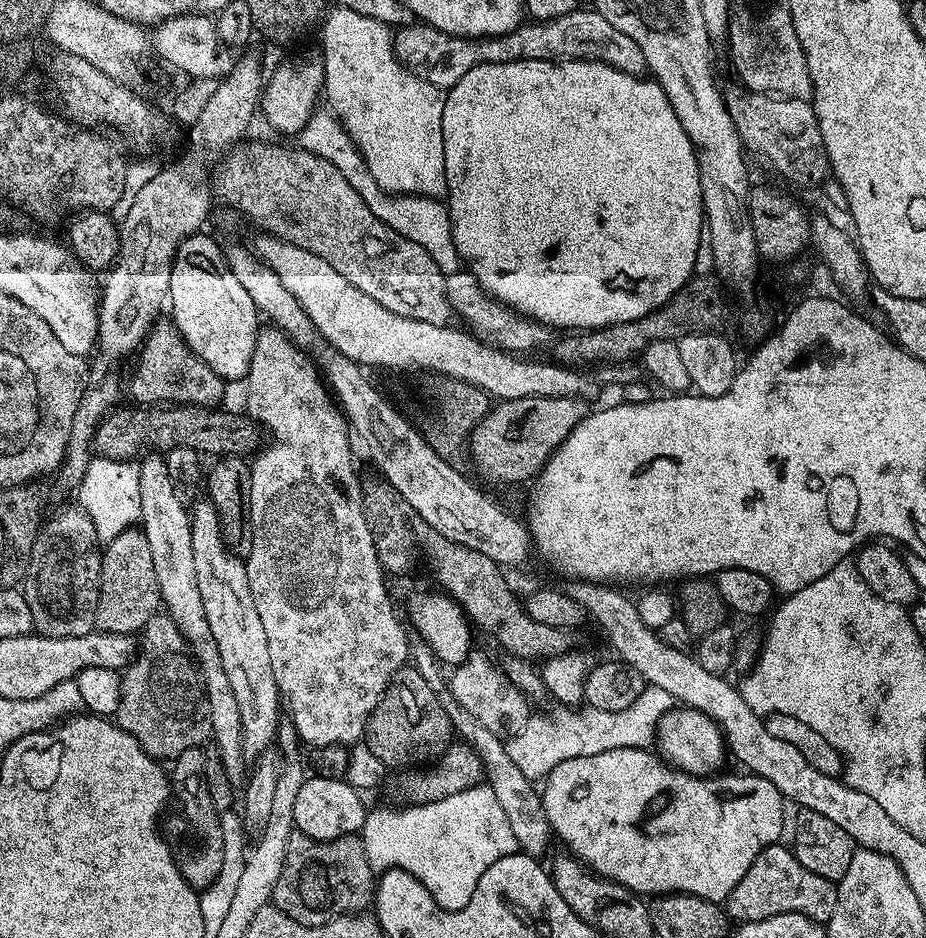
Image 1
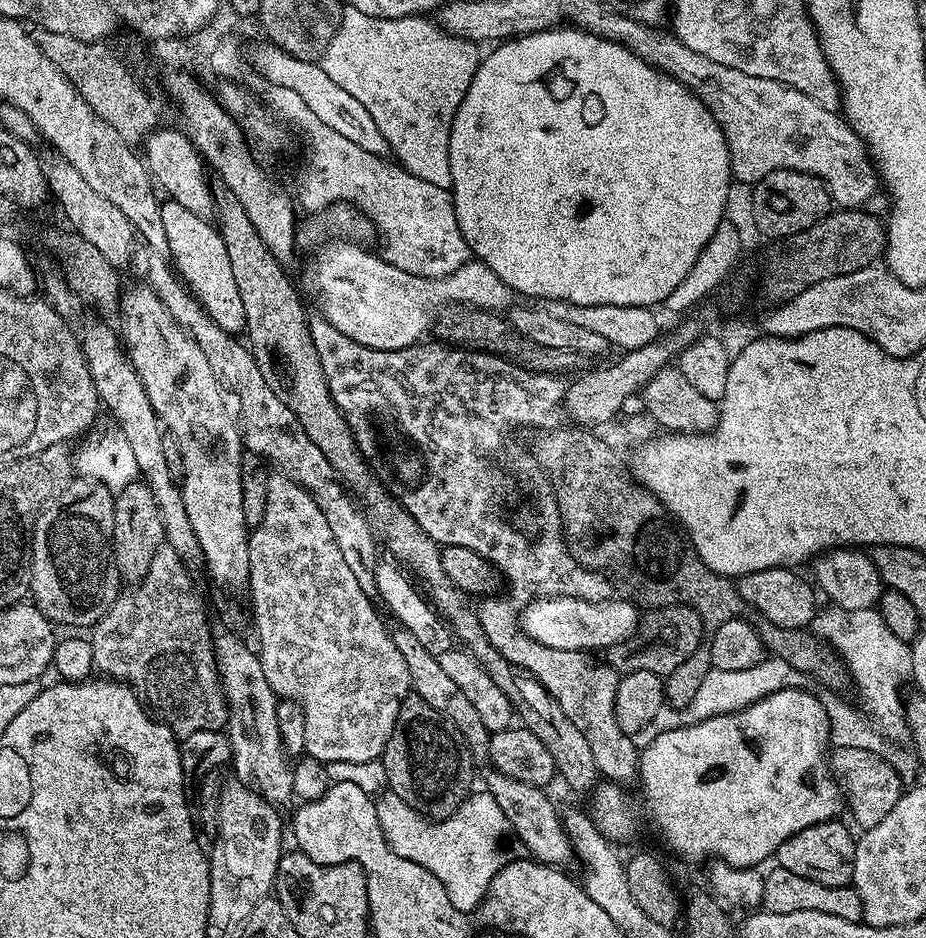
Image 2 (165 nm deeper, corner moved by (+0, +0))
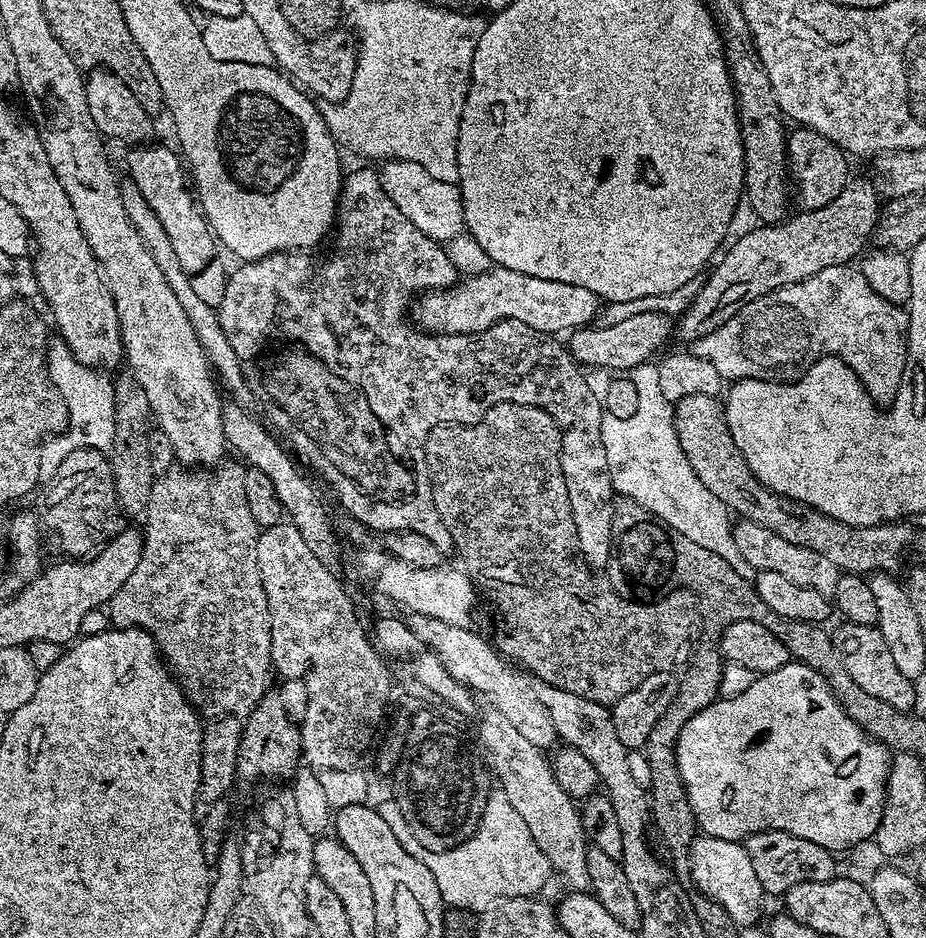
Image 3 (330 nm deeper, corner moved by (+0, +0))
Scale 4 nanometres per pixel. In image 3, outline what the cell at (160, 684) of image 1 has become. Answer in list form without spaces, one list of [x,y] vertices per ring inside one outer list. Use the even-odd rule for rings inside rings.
[[[239,463],[227,464],[215,470],[193,470],[188,466],[175,466],[176,468],[170,469],[165,476],[155,477],[146,509],[148,517],[144,520],[144,528],[142,527],[144,537],[142,558],[138,558],[138,567],[135,568],[134,574],[130,574],[126,582],[122,582],[122,590],[118,590],[118,594],[114,594],[114,598],[106,605],[106,612],[112,615],[111,623],[115,627],[140,628],[156,639],[156,647],[160,649],[165,665],[176,677],[177,684],[184,689],[186,699],[204,718],[217,716],[247,718],[269,691],[268,683],[271,682],[272,676],[274,677],[270,606],[266,602],[266,590],[262,590],[262,574],[258,570],[258,542],[262,529],[254,522],[254,517],[250,515],[250,505],[246,502],[245,469]]]

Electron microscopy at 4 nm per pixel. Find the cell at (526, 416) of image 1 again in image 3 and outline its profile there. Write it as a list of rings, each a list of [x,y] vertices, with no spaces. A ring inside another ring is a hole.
[[[849,179],[842,194],[825,208],[800,210],[797,216],[789,215],[779,224],[755,226],[742,233],[732,245],[729,243],[728,253],[715,261],[716,269],[714,264],[707,273],[708,280],[703,281],[692,303],[683,310],[681,320],[675,321],[675,339],[701,340],[718,330],[722,322],[734,318],[742,306],[753,304],[774,290],[802,282],[818,274],[818,270],[826,270],[826,266],[851,265],[855,261],[852,259],[856,255],[859,257],[865,251],[863,248],[870,244],[876,223],[880,221],[882,196],[873,184],[868,180]]]

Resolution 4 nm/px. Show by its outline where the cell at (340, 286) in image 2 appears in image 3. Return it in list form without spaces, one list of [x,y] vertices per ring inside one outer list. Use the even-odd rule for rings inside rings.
[[[494,266],[486,273],[461,279],[451,288],[423,293],[415,301],[414,320],[423,331],[441,336],[471,336],[473,332],[484,332],[488,328],[493,328],[499,320],[526,322],[526,326],[539,332],[561,334],[560,332],[567,333],[569,330],[589,327],[599,317],[601,309],[600,296],[594,294],[594,290],[586,290],[586,286],[570,286],[570,282],[534,278],[530,274],[518,274],[518,270],[506,270]]]

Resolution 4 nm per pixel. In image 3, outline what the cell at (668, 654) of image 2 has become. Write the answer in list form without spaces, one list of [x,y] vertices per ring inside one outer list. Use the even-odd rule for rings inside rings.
[[[495,404],[490,410],[486,410],[486,414],[476,424],[461,424],[453,427],[449,432],[452,433],[449,434],[448,441],[445,442],[444,449],[441,450],[440,457],[436,460],[436,469],[432,474],[430,472],[432,485],[430,504],[436,507],[437,513],[428,513],[424,511],[424,508],[417,509],[412,522],[413,532],[432,540],[443,556],[450,555],[454,539],[456,539],[456,544],[460,547],[460,552],[464,555],[465,562],[469,564],[467,567],[474,577],[474,580],[470,580],[465,588],[465,594],[470,598],[466,604],[466,620],[469,624],[476,624],[476,622],[504,623],[504,629],[494,636],[495,647],[501,656],[515,662],[521,669],[527,670],[539,683],[561,688],[570,694],[578,694],[590,702],[598,702],[605,706],[616,704],[618,698],[622,698],[622,694],[630,694],[630,690],[634,690],[642,681],[650,678],[650,674],[676,672],[687,665],[688,661],[692,659],[692,650],[696,647],[702,631],[700,604],[696,600],[696,595],[687,592],[684,588],[674,590],[670,594],[660,597],[659,600],[651,602],[629,600],[623,596],[614,595],[612,585],[602,582],[602,580],[600,584],[599,578],[596,577],[599,575],[588,567],[588,561],[576,547],[572,531],[570,498],[564,485],[564,447],[562,447],[564,445],[562,441],[564,425],[557,422],[556,413],[550,411],[546,406],[534,408],[525,404]]]

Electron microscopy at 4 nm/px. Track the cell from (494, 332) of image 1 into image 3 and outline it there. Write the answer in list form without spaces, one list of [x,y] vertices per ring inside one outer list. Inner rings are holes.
[[[654,312],[632,315],[626,322],[620,322],[618,325],[577,328],[567,337],[569,340],[566,340],[566,347],[581,366],[603,368],[616,374],[624,374],[637,368],[639,364],[649,363],[653,359],[652,355],[659,350],[668,336],[670,338],[673,335],[674,324],[668,319],[669,313]]]

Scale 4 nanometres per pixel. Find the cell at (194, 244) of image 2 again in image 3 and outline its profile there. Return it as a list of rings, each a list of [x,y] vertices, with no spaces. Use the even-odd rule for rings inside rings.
[[[136,146],[129,151],[132,153],[128,156],[127,179],[138,186],[138,194],[146,198],[146,206],[154,210],[166,234],[170,234],[170,246],[174,246],[174,254],[178,254],[184,273],[191,276],[194,294],[198,294],[198,298],[202,298],[202,302],[206,302],[211,308],[219,309],[226,294],[229,273],[224,272],[223,266],[216,261],[218,241],[198,207],[185,165],[175,151],[172,153],[168,148],[148,147],[152,146]]]

